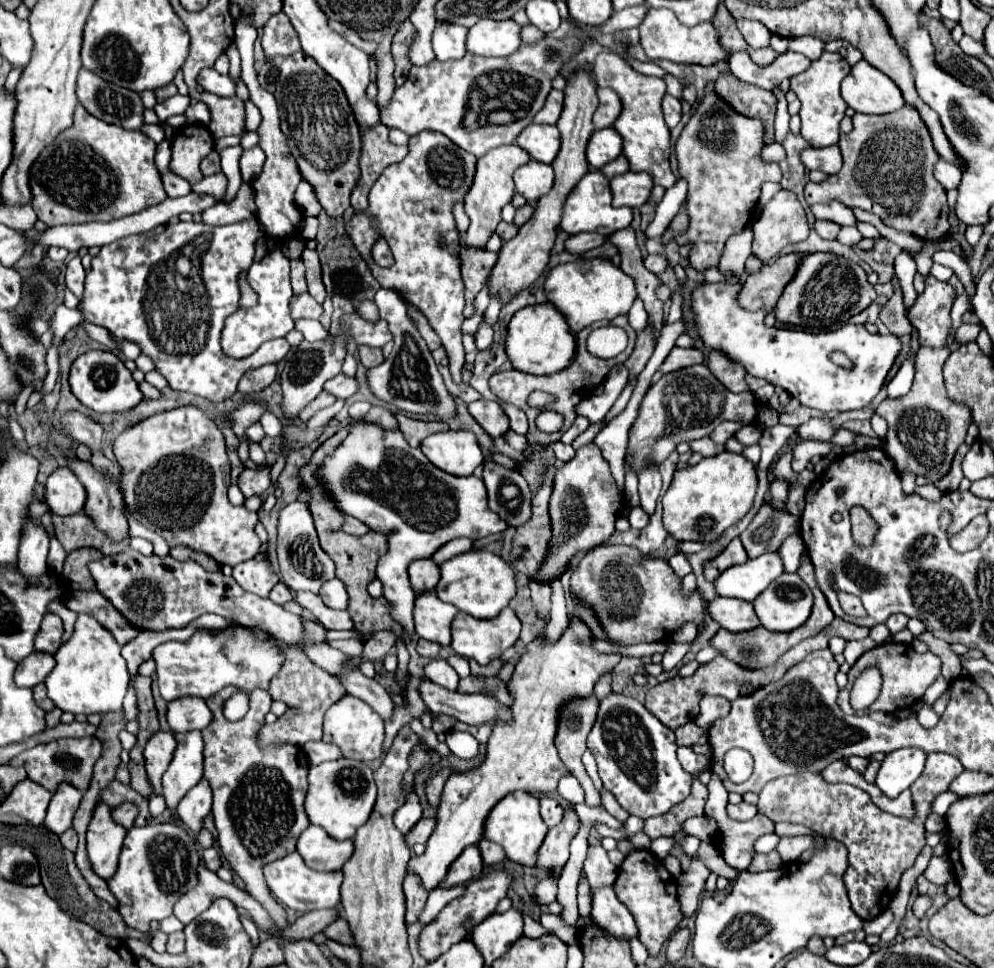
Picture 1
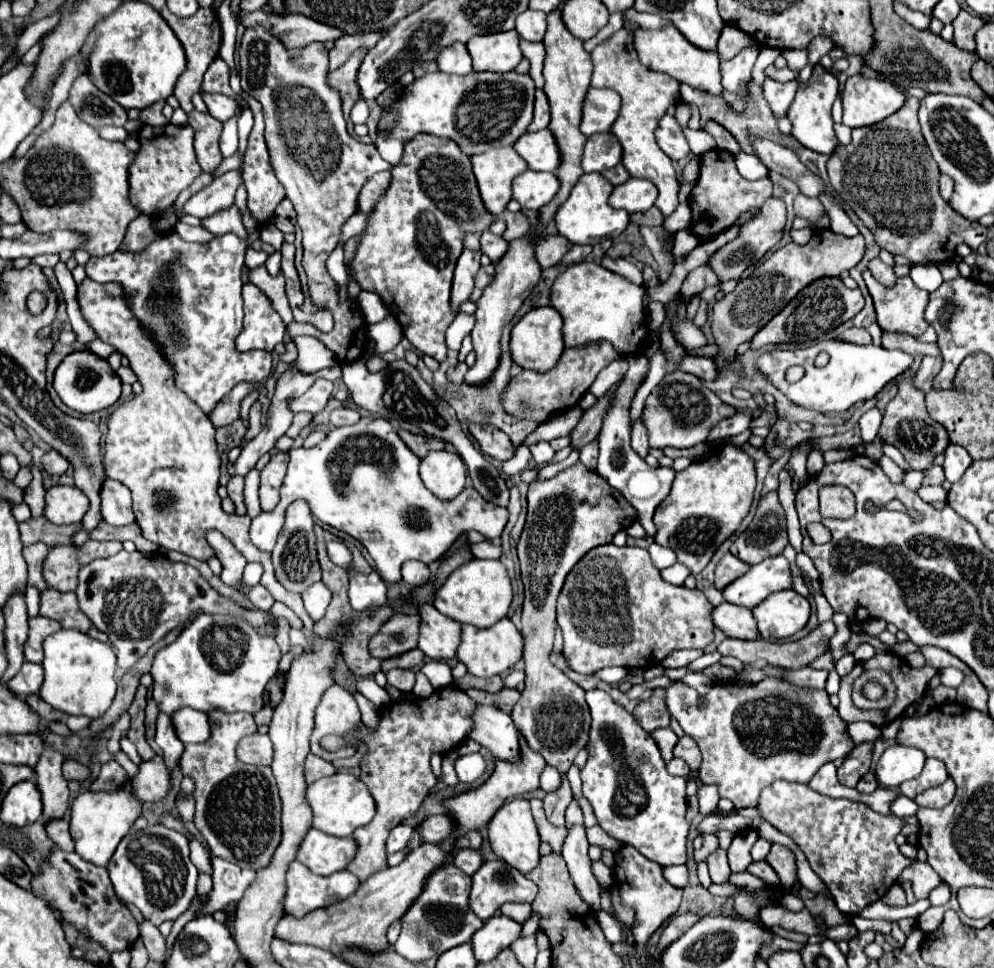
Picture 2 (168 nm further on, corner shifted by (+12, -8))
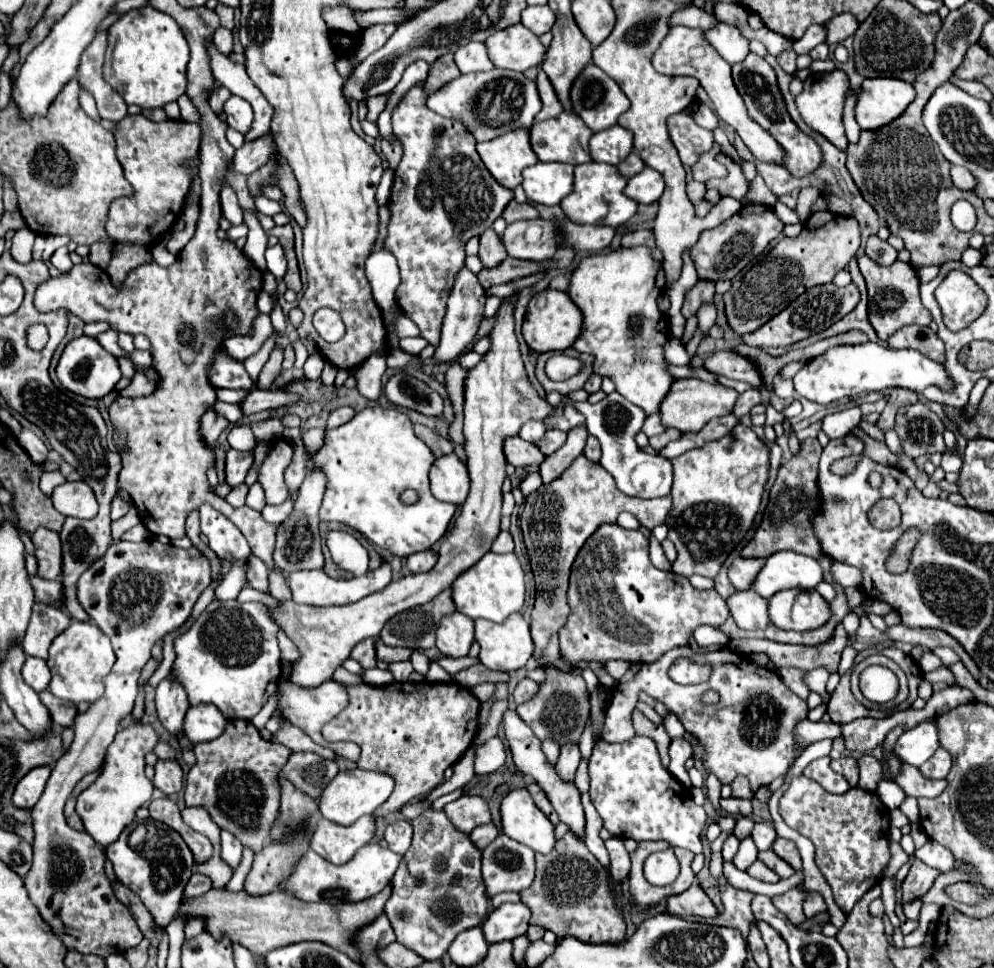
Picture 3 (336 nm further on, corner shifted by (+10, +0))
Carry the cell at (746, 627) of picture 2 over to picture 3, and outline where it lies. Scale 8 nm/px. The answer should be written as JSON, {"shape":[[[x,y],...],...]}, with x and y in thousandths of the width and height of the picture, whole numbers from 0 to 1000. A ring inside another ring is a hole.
{"shape":[[[759,610],[736,614],[732,618],[732,628],[740,645],[748,651],[763,651],[775,647],[773,620],[765,618],[765,614],[761,614]]]}

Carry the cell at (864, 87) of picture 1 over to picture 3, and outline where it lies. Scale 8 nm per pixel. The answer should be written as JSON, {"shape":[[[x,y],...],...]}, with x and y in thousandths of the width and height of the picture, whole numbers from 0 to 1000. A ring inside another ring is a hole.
{"shape":[[[871,81],[861,105],[861,126],[867,134],[881,134],[901,124],[922,101],[918,87],[903,81]]]}

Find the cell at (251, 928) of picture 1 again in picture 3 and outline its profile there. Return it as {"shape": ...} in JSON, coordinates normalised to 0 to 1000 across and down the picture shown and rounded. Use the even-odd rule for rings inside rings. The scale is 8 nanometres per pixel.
{"shape":[[[196,948],[189,951],[185,959],[186,969],[190,970],[194,967],[198,967],[205,960],[205,950],[203,948]]]}

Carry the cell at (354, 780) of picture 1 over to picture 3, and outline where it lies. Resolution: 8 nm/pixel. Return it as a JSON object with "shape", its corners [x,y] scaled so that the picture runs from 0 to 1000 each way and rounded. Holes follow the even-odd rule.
{"shape":[[[362,793],[340,798],[340,802],[324,818],[322,839],[324,839],[326,845],[330,845],[330,847],[334,847],[338,851],[352,853],[362,843],[374,841],[382,831],[386,831],[388,824],[394,820],[394,816],[396,816],[396,804],[390,798],[362,795]]]}

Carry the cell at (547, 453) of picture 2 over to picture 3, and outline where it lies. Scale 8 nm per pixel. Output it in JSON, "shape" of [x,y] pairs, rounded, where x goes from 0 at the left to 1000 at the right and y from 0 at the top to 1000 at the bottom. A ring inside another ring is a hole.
{"shape":[[[535,434],[535,436],[529,436],[529,438],[523,442],[521,450],[527,452],[527,455],[531,455],[531,457],[541,457],[541,455],[547,450],[547,446],[549,446],[547,436]]]}

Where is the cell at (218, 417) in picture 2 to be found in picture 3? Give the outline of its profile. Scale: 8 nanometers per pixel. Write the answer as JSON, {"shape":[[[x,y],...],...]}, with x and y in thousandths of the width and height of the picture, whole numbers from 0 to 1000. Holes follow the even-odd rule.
{"shape":[[[209,424],[203,432],[201,432],[201,455],[207,459],[207,461],[215,461],[217,459],[217,452],[221,450],[223,444],[229,442],[229,434],[223,432],[223,430],[217,430],[213,424]]]}

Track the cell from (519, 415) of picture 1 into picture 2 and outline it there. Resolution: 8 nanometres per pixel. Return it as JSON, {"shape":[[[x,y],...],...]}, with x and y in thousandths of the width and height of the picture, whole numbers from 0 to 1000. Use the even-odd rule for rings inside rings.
{"shape":[[[584,419],[570,423],[569,426],[565,426],[565,429],[561,429],[561,432],[555,431],[553,435],[545,437],[536,448],[526,455],[526,459],[532,462],[545,455],[553,457],[559,452],[573,449],[574,445],[579,442],[579,438],[584,436],[586,428],[588,428],[588,424],[584,424]]]}

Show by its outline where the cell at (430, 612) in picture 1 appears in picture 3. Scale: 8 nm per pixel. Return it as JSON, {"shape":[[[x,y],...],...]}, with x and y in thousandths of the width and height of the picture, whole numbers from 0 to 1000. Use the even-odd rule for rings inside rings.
{"shape":[[[457,632],[453,636],[447,636],[441,655],[439,655],[439,667],[447,678],[463,680],[471,678],[473,667],[477,663],[477,640]]]}

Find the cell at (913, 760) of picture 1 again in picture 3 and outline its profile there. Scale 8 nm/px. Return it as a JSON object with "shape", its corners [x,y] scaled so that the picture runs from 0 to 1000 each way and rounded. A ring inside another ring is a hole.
{"shape":[[[932,744],[926,746],[924,750],[911,754],[899,773],[899,779],[903,785],[918,789],[918,791],[928,791],[942,773],[946,771],[944,767],[944,754],[942,754],[942,744]]]}

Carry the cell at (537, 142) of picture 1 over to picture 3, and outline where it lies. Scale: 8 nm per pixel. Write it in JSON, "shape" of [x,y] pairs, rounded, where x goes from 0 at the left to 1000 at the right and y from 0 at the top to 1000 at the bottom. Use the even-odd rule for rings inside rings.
{"shape":[[[565,116],[561,122],[535,130],[535,153],[545,167],[588,169],[594,163],[592,145],[596,134],[577,116]]]}

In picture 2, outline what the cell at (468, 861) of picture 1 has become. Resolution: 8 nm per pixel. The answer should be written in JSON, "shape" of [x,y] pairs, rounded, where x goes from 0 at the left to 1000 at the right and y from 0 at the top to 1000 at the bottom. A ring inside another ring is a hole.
{"shape":[[[459,878],[457,895],[461,895],[469,903],[477,903],[485,895],[485,884],[479,878]]]}

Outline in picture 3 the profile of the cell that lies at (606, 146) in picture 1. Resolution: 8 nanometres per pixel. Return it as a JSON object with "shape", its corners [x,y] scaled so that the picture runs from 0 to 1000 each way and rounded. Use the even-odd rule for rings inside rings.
{"shape":[[[616,130],[608,136],[600,136],[594,143],[594,159],[600,167],[624,169],[636,157],[636,136],[626,130]]]}

